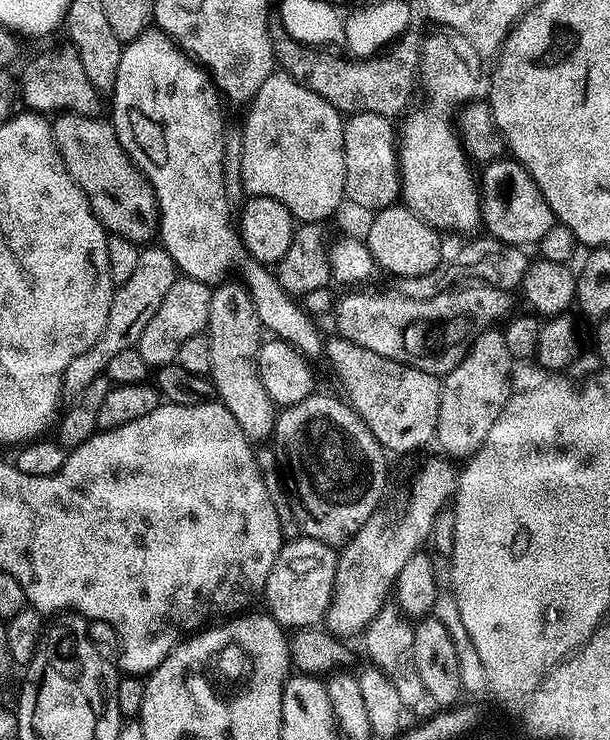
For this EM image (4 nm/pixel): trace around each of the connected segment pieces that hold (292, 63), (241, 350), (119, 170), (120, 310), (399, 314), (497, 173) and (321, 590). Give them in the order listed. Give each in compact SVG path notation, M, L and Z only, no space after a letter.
M279 14L273 15L268 21L268 37L272 43L275 63L302 86L306 86L306 90L314 90L314 94L326 98L326 102L330 102L330 106L334 106L342 114L369 112L396 118L396 115L399 117L409 107L410 101L406 94L414 94L414 81L402 80L400 72L370 70L370 66L358 66L358 58L343 60L340 56L331 56L328 53L331 51L300 44L283 28Z
M225 282L212 288L210 318L206 334L210 338L212 371L210 379L219 403L234 414L234 422L242 426L242 434L253 442L273 435L276 430L278 406L266 394L256 372L256 356L260 353L262 329L250 294L239 282Z
M73 112L57 115L51 121L52 137L58 146L58 154L74 182L84 191L90 202L92 212L100 220L100 224L109 233L126 238L137 246L144 246L148 240L157 235L160 226L160 204L156 200L156 191L152 184L140 172L140 167L126 154L126 150L118 142L114 126L104 118L79 116Z
M162 246L152 247L140 248L138 266L134 269L134 274L130 274L130 279L119 284L113 291L110 314L106 314L106 326L102 330L98 342L94 342L94 346L90 346L90 350L78 354L72 359L70 366L66 366L62 389L65 397L79 398L83 396L86 386L90 386L90 382L94 382L94 378L107 373L110 361L120 351L139 345L140 335L146 322L150 322L150 318L154 318L154 310L158 310L158 306L162 306L162 298L166 298L170 286L174 286L174 282L178 278L176 263L170 258L170 254L165 248Z
M466 288L463 292L443 292L429 300L406 298L395 290L358 291L362 290L340 296L335 305L339 339L349 340L354 346L374 350L374 354L382 354L382 358L409 364L437 378L447 376L467 355L470 348L464 343L471 328L491 329L513 311L512 300L508 297L511 295L502 288Z
M505 158L483 165L478 183L482 224L492 239L513 246L536 246L539 245L542 234L546 234L546 230L557 223L556 215L550 210L546 198L532 181L530 174L515 160Z
M306 535L282 545L262 593L263 603L268 603L267 615L274 617L285 630L317 627L323 621L332 594L337 555L333 545L311 540Z

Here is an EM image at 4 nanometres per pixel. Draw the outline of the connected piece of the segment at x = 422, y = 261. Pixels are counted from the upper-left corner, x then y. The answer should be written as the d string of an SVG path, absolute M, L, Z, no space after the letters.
M393 206L375 213L368 224L366 243L377 269L386 271L392 278L414 278L430 274L442 263L440 256L441 233L430 227L420 216L414 215L409 208Z

